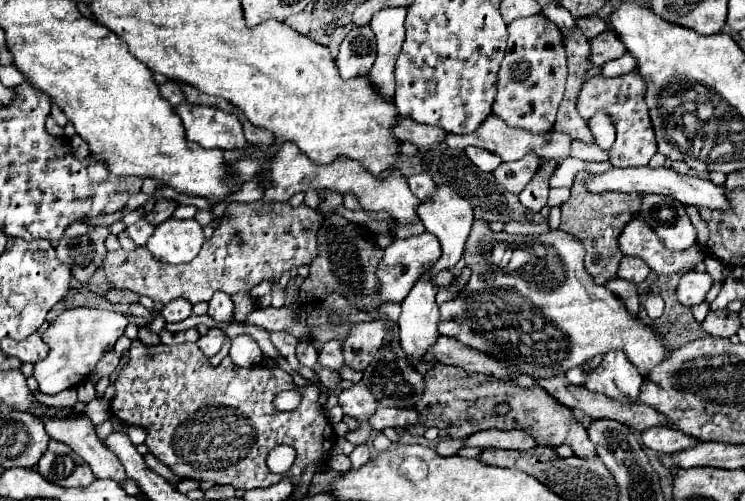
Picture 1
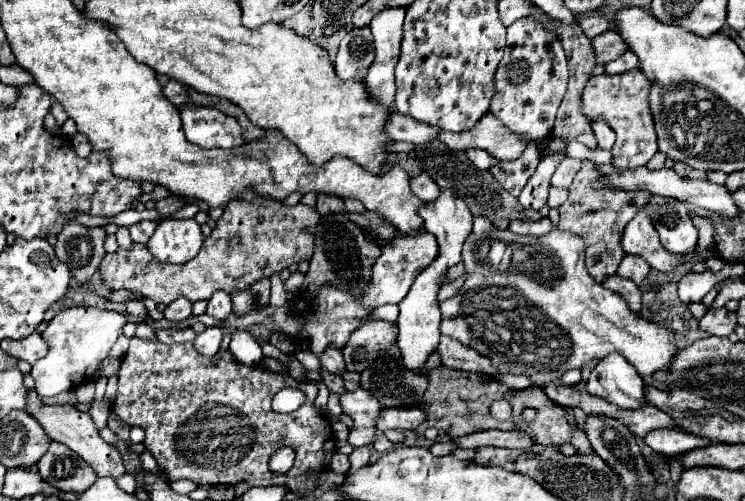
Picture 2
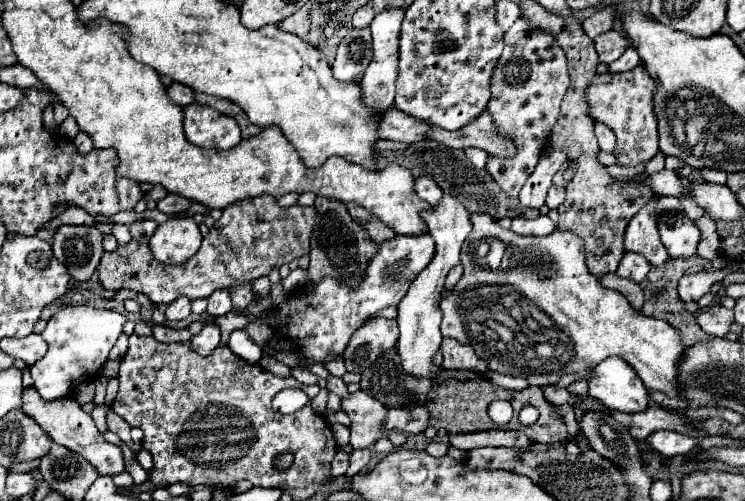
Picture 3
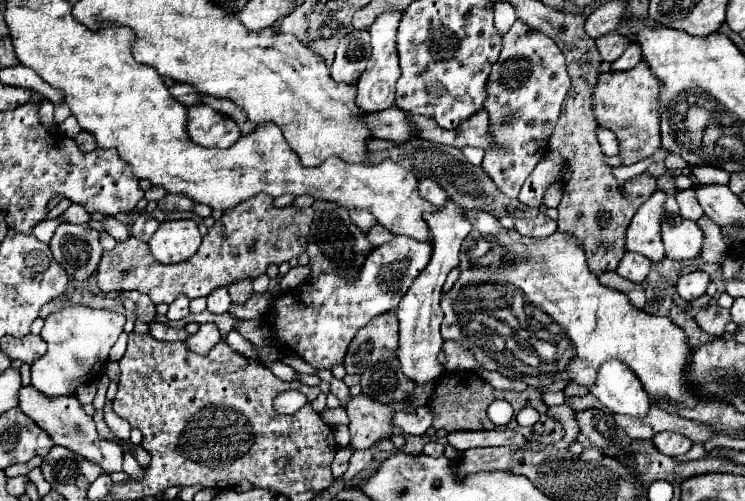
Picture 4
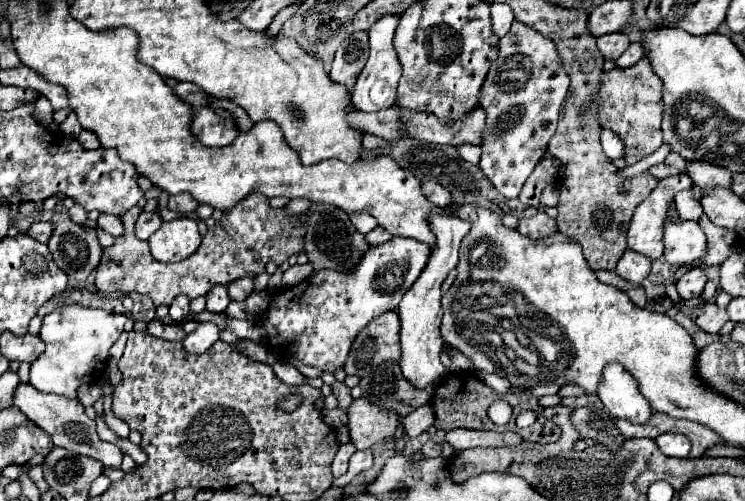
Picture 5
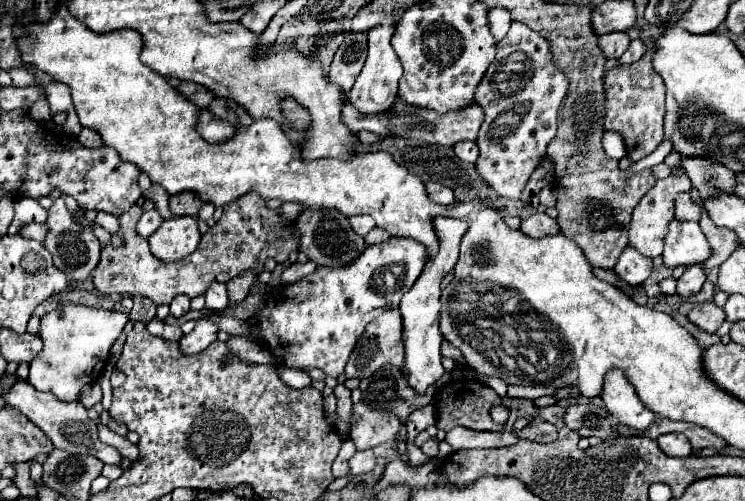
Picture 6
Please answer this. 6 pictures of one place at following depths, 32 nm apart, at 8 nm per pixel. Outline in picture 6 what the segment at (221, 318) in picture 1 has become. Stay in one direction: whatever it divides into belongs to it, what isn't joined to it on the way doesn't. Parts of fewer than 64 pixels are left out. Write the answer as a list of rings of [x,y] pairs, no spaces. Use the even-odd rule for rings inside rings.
[[[214,282],[208,290],[206,290],[206,308],[208,310],[214,310],[214,312],[220,312],[228,306],[228,294],[226,294],[226,286],[220,284],[220,282]]]

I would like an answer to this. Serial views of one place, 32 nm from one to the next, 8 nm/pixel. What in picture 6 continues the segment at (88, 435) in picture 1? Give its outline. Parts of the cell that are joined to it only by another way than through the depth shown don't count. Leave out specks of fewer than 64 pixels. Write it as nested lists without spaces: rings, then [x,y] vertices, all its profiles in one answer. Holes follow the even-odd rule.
[[[18,380],[12,390],[4,396],[4,400],[12,406],[18,408],[30,422],[34,422],[40,430],[46,432],[46,436],[52,440],[52,444],[56,448],[68,450],[72,454],[90,454],[96,456],[98,460],[102,460],[104,464],[114,464],[120,466],[122,456],[114,446],[108,446],[104,442],[100,442],[98,434],[96,434],[96,422],[88,418],[86,408],[80,402],[64,402],[64,400],[56,400],[56,396],[46,394],[46,392],[38,392],[36,388],[32,388],[28,382]]]

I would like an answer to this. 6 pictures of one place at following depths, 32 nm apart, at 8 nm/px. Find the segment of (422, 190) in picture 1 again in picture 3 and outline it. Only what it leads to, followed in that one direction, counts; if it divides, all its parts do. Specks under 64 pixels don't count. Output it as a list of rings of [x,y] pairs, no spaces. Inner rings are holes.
[[[420,176],[420,178],[414,180],[414,192],[416,192],[422,200],[426,200],[428,204],[432,204],[432,206],[438,204],[440,198],[442,198],[440,186],[438,186],[432,178],[428,178],[428,176]]]

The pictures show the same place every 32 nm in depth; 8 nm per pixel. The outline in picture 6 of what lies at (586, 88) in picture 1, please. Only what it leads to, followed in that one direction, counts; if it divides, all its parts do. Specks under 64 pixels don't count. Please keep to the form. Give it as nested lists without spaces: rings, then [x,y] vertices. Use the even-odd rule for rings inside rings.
[[[652,50],[630,66],[616,66],[604,74],[604,128],[624,136],[628,160],[638,162],[664,140],[664,80],[652,68]]]

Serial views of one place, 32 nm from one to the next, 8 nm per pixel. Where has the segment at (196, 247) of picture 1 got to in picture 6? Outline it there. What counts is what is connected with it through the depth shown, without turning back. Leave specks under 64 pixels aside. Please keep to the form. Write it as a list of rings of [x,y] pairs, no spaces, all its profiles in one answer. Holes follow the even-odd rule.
[[[176,216],[164,220],[162,226],[148,238],[150,252],[162,262],[176,262],[190,256],[200,244],[196,218]]]

